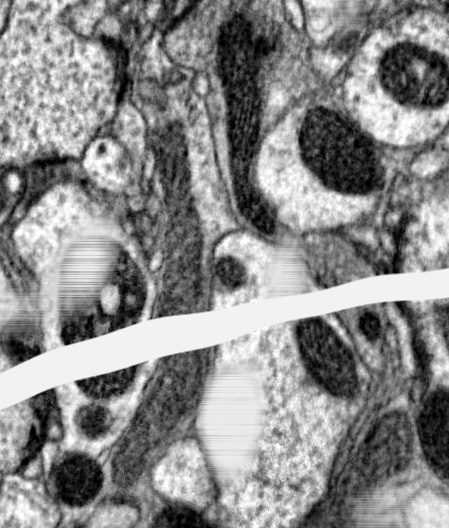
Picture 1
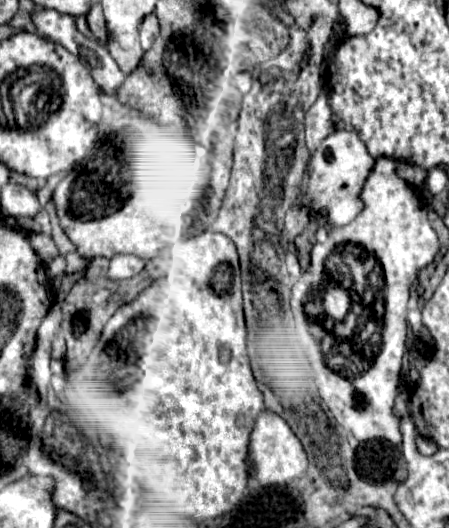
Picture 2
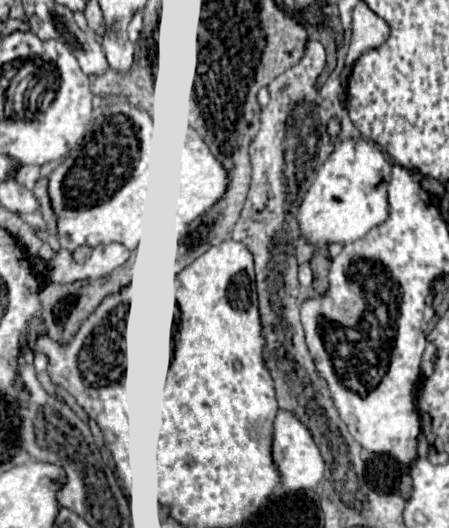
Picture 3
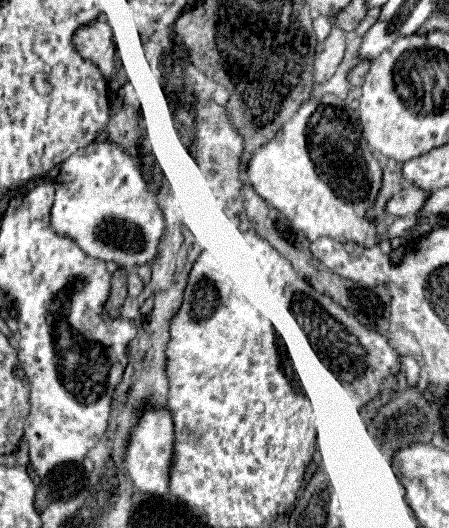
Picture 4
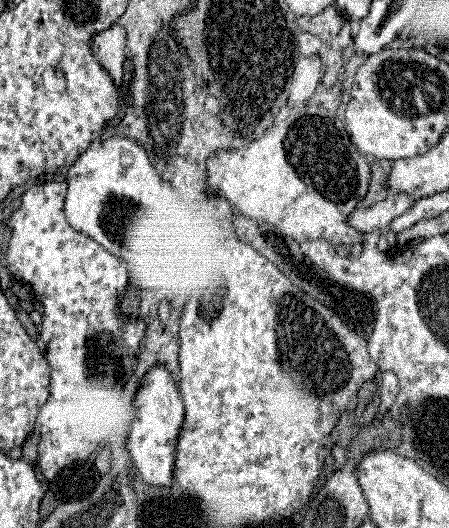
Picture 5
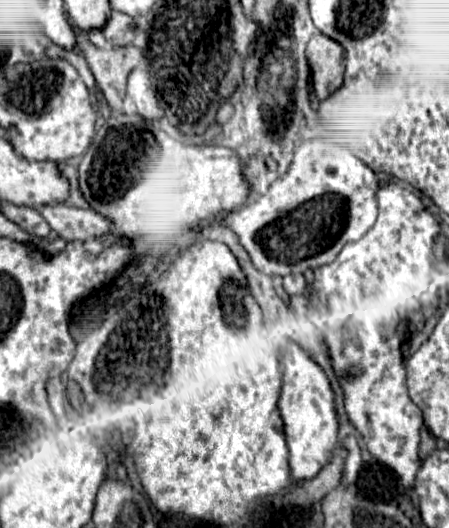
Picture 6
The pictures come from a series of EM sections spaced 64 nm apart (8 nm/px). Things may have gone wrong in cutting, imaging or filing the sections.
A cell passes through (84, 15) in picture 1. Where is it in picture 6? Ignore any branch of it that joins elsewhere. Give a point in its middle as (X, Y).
(327, 59)

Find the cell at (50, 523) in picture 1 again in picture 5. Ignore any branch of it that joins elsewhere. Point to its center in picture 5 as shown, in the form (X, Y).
(4, 496)

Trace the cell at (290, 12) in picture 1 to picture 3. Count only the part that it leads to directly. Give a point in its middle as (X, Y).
(136, 27)

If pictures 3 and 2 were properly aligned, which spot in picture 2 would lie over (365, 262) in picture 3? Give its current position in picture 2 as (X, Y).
(351, 253)

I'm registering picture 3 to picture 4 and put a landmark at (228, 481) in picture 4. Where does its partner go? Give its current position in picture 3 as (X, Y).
(225, 475)

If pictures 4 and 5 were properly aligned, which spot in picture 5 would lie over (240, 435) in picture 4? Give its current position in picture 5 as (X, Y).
(252, 429)

